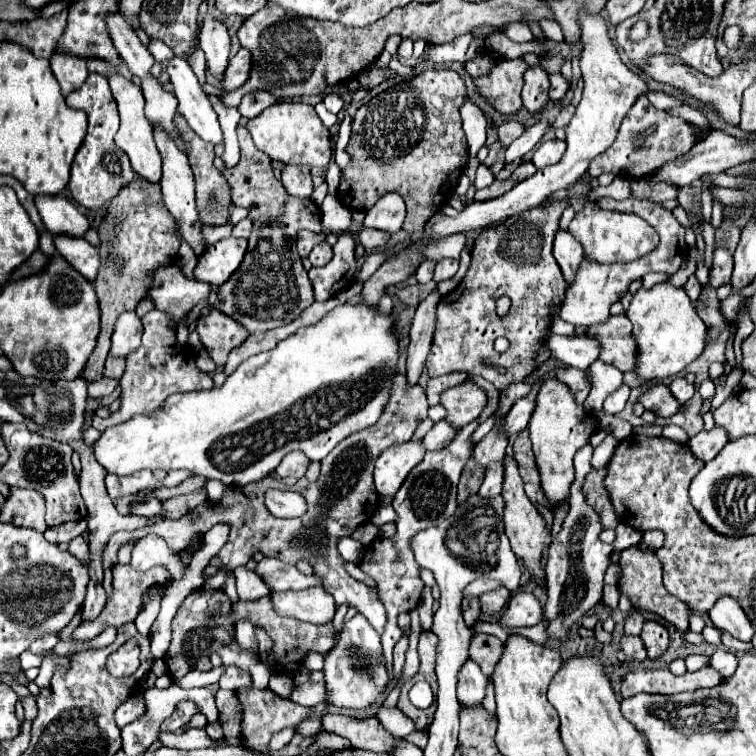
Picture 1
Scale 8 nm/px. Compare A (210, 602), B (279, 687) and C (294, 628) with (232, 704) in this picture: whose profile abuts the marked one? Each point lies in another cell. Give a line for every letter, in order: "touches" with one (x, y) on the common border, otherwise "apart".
A: apart
B: apart
C: apart

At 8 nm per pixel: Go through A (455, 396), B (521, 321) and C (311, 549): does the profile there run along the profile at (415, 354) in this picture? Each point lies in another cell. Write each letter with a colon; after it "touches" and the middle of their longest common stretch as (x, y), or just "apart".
A: apart
B: touches (433, 331)
C: touches (407, 381)

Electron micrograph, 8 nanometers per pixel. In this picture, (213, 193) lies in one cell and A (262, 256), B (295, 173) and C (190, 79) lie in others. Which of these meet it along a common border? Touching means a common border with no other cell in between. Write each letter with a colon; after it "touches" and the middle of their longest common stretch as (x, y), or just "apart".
A: touches (228, 185)
B: apart
C: touches (193, 130)

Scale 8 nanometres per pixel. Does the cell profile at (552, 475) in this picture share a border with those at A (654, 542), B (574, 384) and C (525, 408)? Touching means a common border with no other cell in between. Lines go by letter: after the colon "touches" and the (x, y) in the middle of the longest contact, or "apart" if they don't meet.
A: apart
B: touches (569, 390)
C: touches (532, 414)

